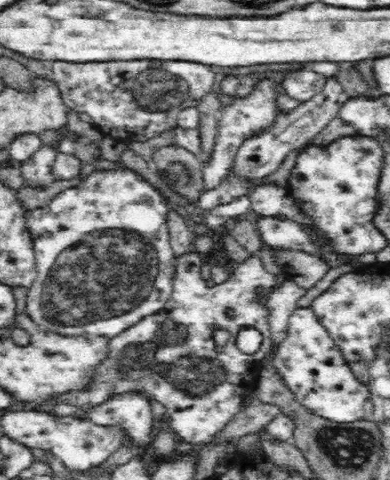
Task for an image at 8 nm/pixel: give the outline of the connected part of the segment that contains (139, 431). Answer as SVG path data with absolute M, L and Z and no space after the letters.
M129 390L117 393L87 407L77 414L81 420L93 425L121 425L129 432L129 444L135 449L143 449L153 435L153 411L150 397L141 391Z

